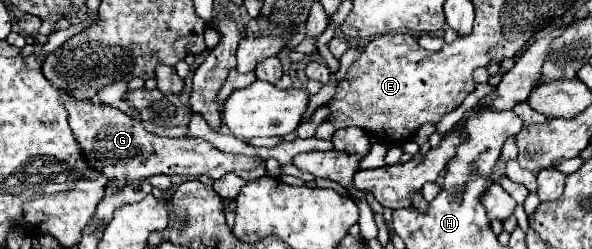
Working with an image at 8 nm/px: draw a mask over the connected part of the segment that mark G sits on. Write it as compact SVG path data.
M60 91L60 99L68 111L68 123L72 125L76 141L82 145L84 157L88 159L90 167L98 169L108 179L146 179L160 173L188 175L192 179L208 175L212 179L220 179L226 173L236 173L250 181L266 175L264 161L260 157L222 153L208 141L196 137L160 137L146 131L140 121L128 117L120 109L104 103L94 103L92 99L76 99L64 91Z

